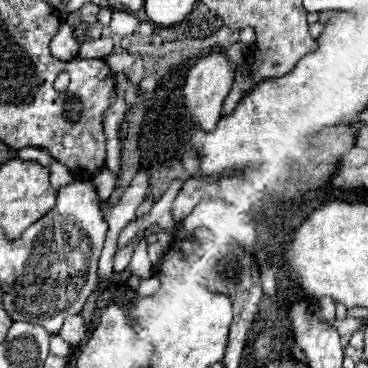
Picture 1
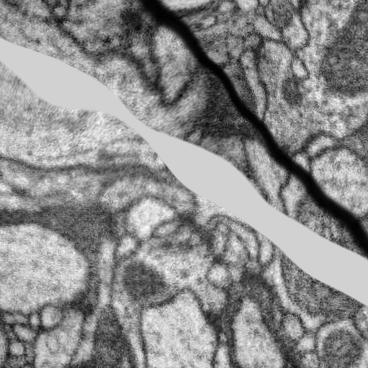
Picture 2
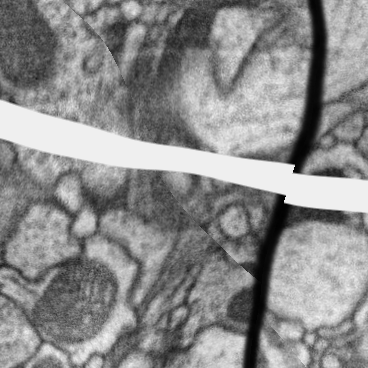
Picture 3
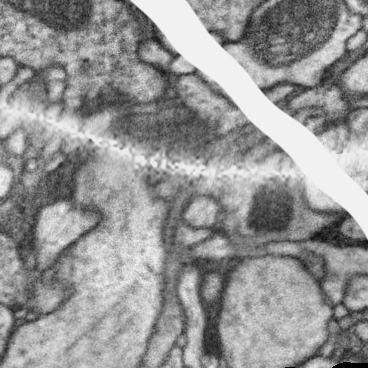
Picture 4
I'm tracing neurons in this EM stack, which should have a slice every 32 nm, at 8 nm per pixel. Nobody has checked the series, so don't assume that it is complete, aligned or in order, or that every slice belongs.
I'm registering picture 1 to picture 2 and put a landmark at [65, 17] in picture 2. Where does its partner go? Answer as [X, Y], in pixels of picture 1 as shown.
[308, 36]

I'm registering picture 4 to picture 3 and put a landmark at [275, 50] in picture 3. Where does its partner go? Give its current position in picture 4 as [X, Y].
[75, 262]

